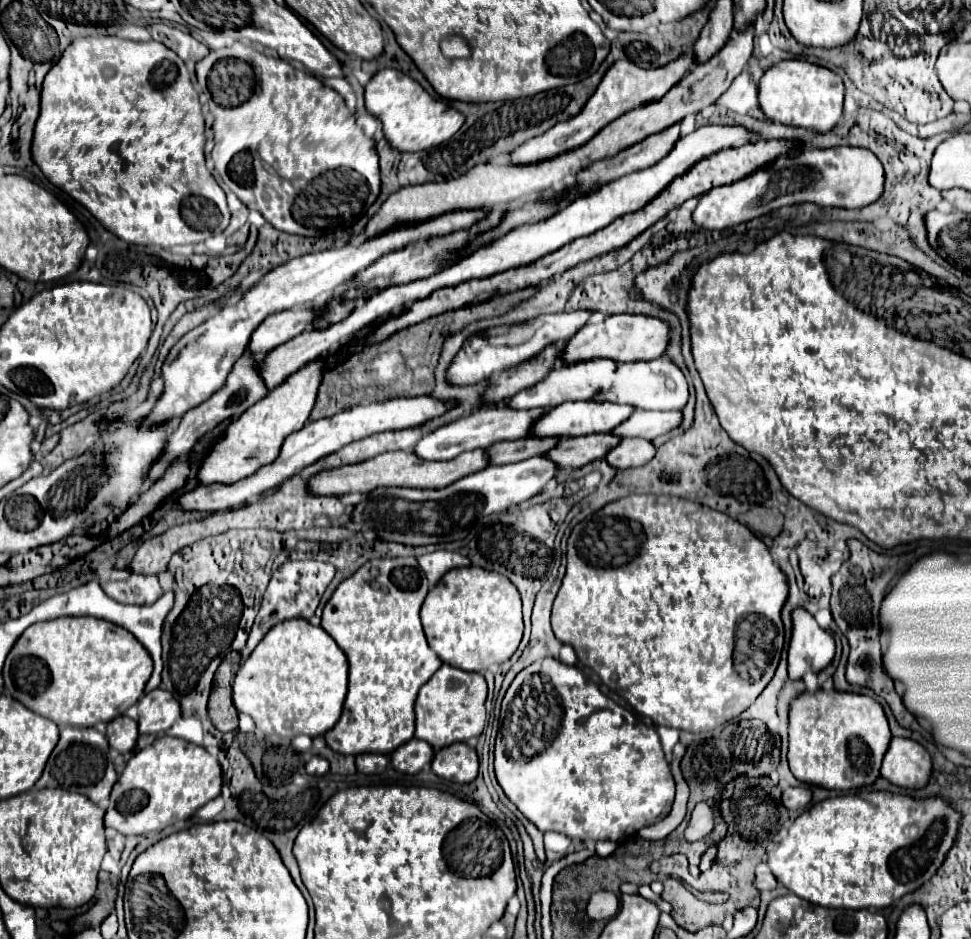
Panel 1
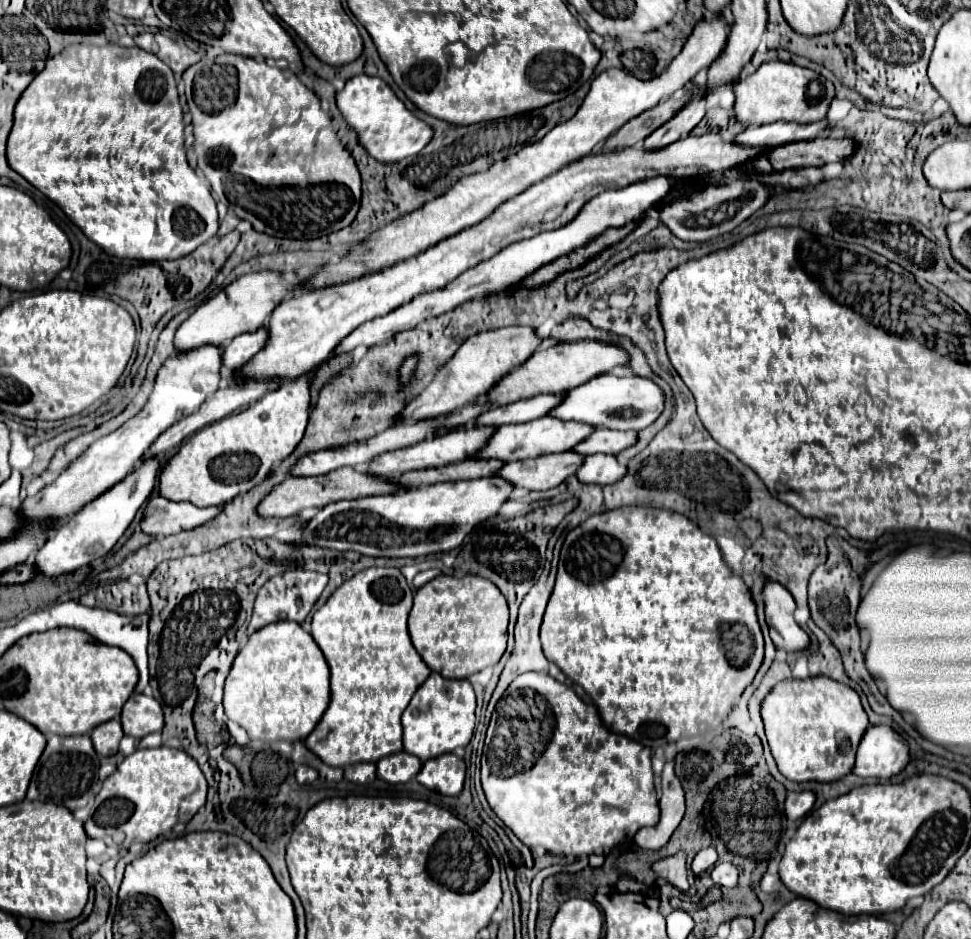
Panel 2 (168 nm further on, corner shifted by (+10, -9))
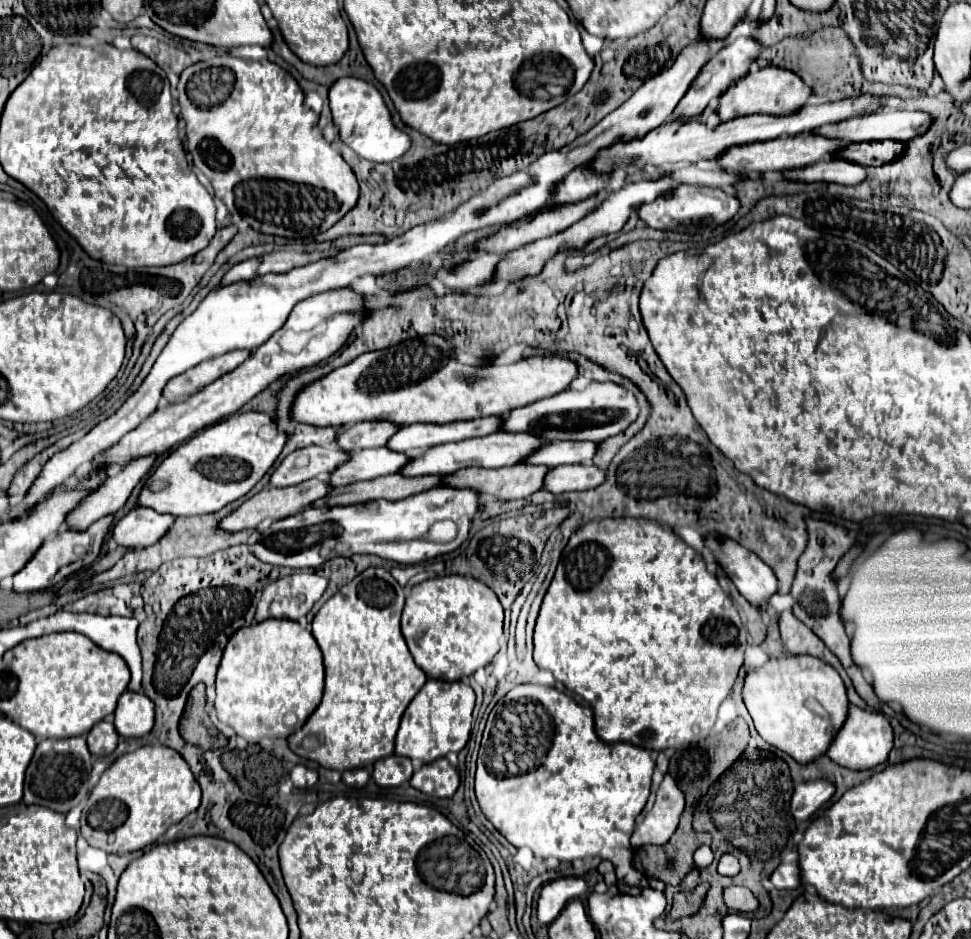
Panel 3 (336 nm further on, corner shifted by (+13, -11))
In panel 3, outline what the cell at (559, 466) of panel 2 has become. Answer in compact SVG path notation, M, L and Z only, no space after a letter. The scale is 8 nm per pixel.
M516 463L514 467L500 469L462 469L450 475L442 475L442 485L474 489L480 495L494 495L502 501L522 499L542 489L542 475L548 467Z

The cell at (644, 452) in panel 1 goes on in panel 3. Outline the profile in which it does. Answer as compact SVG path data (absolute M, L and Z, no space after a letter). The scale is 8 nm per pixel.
M562 465L554 467L544 477L544 489L554 495L566 491L588 491L598 487L606 473L594 465Z

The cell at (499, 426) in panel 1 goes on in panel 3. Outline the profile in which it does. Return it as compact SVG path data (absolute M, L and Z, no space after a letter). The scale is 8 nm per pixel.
M388 447L354 451L344 465L330 473L328 487L344 487L356 481L398 473L406 465L406 461L410 461L408 455L394 453Z

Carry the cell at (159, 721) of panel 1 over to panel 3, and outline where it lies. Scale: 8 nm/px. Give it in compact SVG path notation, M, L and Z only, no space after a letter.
M124 691L114 711L114 727L122 737L144 737L154 725L154 703L144 693Z

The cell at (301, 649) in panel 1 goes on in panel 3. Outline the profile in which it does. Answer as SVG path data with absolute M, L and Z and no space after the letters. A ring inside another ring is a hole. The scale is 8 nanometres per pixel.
M266 619L250 627L238 629L230 635L226 651L222 655L218 673L216 673L216 699L214 709L216 717L230 725L240 737L250 743L258 743L262 737L288 737L298 727L304 725L308 715L318 707L324 691L324 665L322 665L322 651L312 637L312 633L300 627L292 619ZM288 713L296 715L296 725L288 727L284 717Z

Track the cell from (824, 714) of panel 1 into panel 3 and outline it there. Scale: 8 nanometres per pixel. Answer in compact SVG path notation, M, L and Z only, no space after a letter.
M812 655L770 657L760 667L748 667L742 695L760 737L798 763L810 763L824 755L834 731L846 719L848 697L842 677L832 665Z

